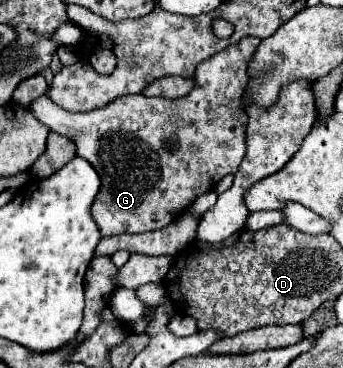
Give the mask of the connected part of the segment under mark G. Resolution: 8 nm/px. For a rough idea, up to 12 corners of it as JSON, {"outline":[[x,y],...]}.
{"outline":[[261,39],[183,99],[29,111],[101,175],[101,235],[167,227],[237,173]]}

